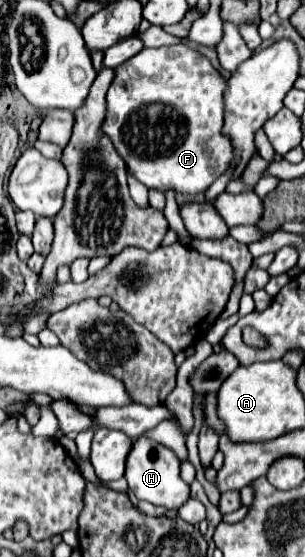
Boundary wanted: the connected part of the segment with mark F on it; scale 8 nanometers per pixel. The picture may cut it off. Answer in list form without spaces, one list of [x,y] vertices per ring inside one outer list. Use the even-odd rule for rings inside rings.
[[[181,43],[181,45],[171,45],[171,47],[159,47],[159,49],[143,49],[139,51],[139,55],[131,57],[127,63],[115,67],[115,79],[107,91],[107,119],[103,123],[103,131],[111,137],[115,149],[119,151],[119,155],[123,157],[127,169],[147,187],[157,187],[161,191],[167,191],[167,189],[175,189],[177,193],[185,193],[185,195],[193,195],[193,193],[201,193],[205,191],[227,167],[229,167],[229,161],[233,157],[231,153],[231,143],[229,139],[225,139],[221,135],[221,127],[223,127],[223,91],[225,91],[225,81],[223,77],[219,75],[219,71],[213,69],[213,65],[209,63],[207,57],[203,57],[201,53],[197,53],[195,49],[191,49],[187,43]]]

